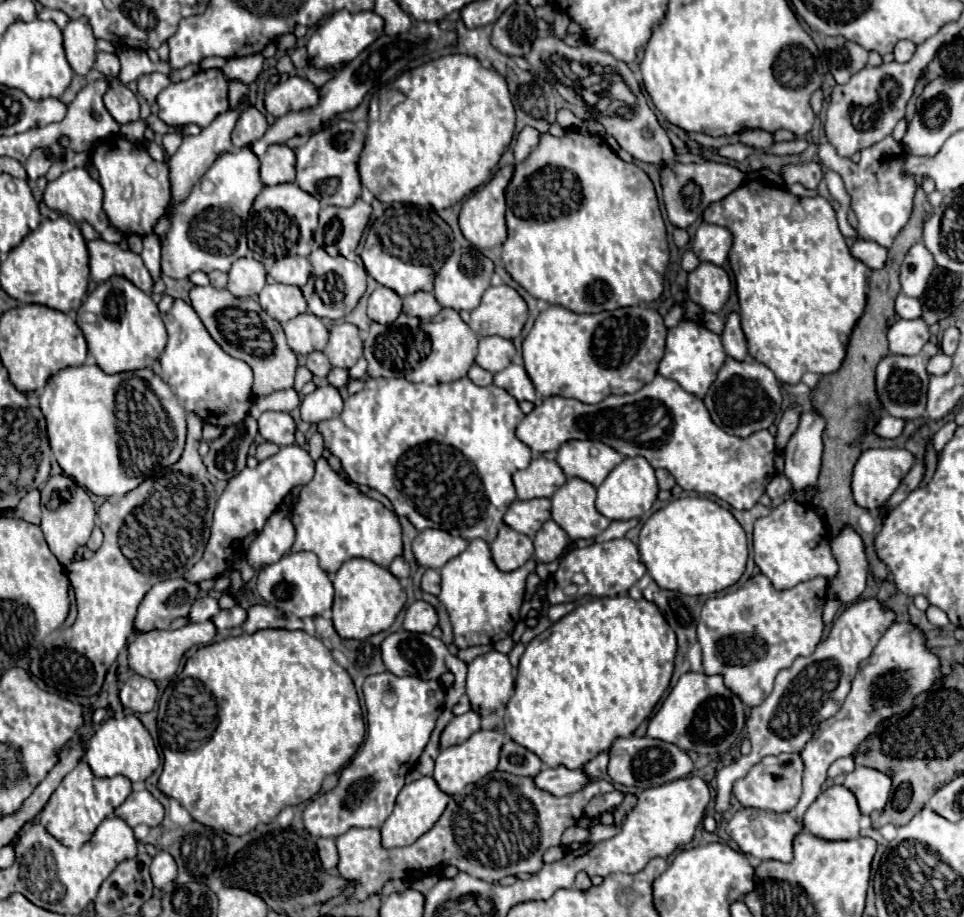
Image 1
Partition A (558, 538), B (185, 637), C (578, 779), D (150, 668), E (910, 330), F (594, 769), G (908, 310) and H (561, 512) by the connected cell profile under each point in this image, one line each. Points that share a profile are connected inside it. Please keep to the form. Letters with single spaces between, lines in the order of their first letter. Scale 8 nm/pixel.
A
B D
C
E
F
G
H

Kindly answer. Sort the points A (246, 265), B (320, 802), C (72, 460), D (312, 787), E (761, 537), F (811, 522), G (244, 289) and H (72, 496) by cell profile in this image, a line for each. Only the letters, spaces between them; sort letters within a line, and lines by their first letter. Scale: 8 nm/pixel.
A G
B
C
D
E F
H

